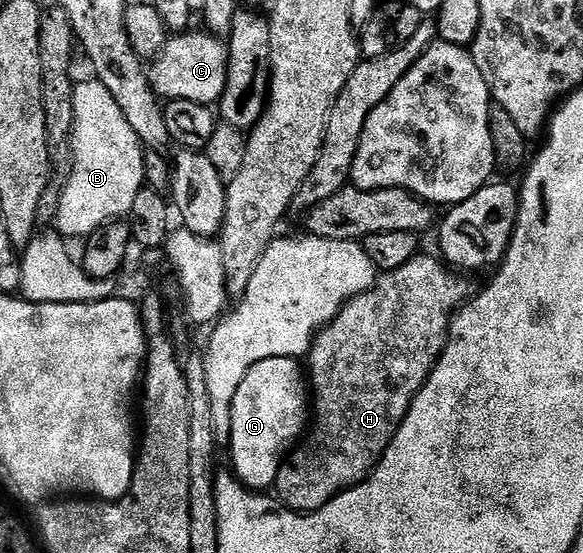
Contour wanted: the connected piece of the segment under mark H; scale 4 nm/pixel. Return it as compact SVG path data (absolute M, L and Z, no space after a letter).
M419 253L407 261L407 265L378 274L377 284L372 289L353 296L344 309L318 331L307 356L307 379L311 384L315 422L311 433L304 436L300 446L281 464L275 484L275 491L281 494L285 502L282 504L288 510L298 513L318 511L334 497L357 487L373 474L419 389L423 389L443 353L453 312L470 298L471 290L465 279L468 278L450 269L440 258L432 259Z

